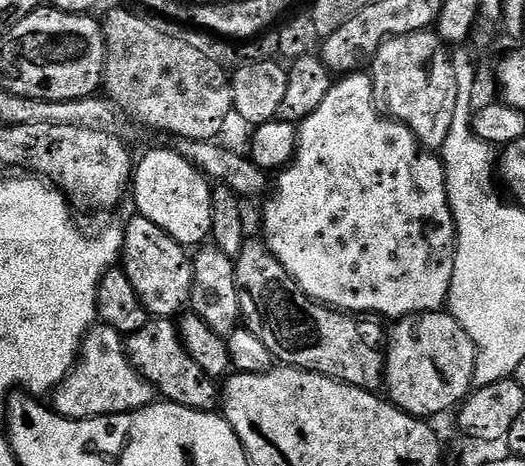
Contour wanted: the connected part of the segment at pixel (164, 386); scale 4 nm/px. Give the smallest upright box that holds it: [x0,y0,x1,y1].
[126,318,221,410]

